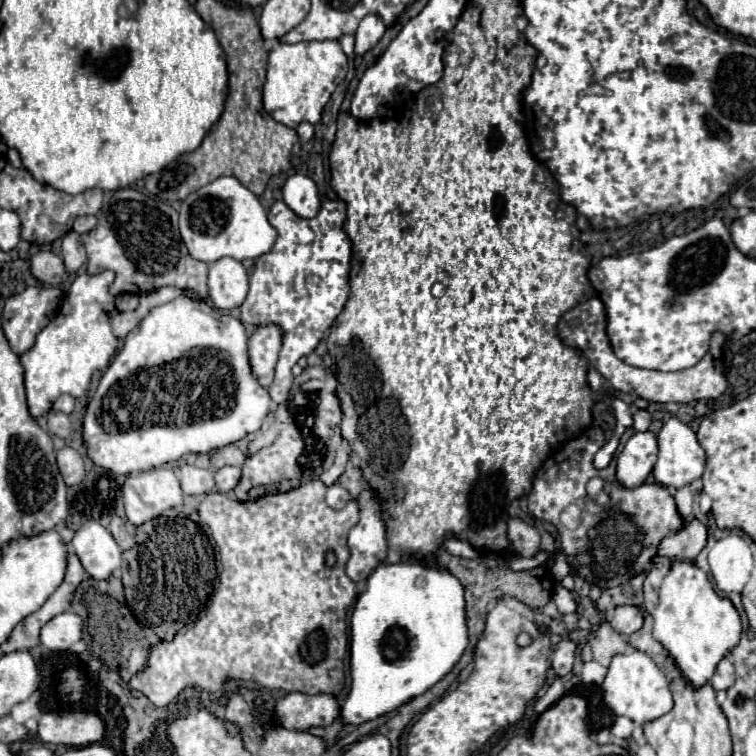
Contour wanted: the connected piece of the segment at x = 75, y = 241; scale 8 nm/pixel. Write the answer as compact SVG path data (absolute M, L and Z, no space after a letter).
M69 231L69 235L65 235L65 239L63 239L61 257L63 257L65 269L69 275L77 273L81 269L81 265L85 263L85 247L83 247L79 235L73 235L73 231Z

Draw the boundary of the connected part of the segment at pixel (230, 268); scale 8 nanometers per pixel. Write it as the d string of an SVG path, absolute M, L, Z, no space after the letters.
M221 257L209 265L209 299L217 309L239 307L249 291L249 275L245 267L231 259Z

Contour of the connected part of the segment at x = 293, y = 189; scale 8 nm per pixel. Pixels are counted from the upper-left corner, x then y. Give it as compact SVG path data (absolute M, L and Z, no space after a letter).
M293 175L283 187L283 201L299 217L313 217L319 211L319 193L315 183L305 175Z

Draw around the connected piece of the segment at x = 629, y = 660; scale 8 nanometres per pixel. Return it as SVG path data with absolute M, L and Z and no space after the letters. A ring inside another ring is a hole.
M629 649L625 653L619 653L611 659L609 663L609 671L607 671L607 677L603 681L603 701L605 705L615 713L615 715L623 715L618 717L616 722L613 724L612 729L606 728L596 732L596 736L592 736L592 739L599 744L615 743L617 735L615 731L620 732L620 738L628 738L629 731L631 735L633 732L633 723L637 725L643 725L647 721L653 721L665 713L669 713L673 709L673 697L671 697L671 691L669 691L669 681L667 677L663 675L663 671L653 663L653 659L637 649ZM626 717L629 717L626 718ZM616 726L616 727L615 727Z

